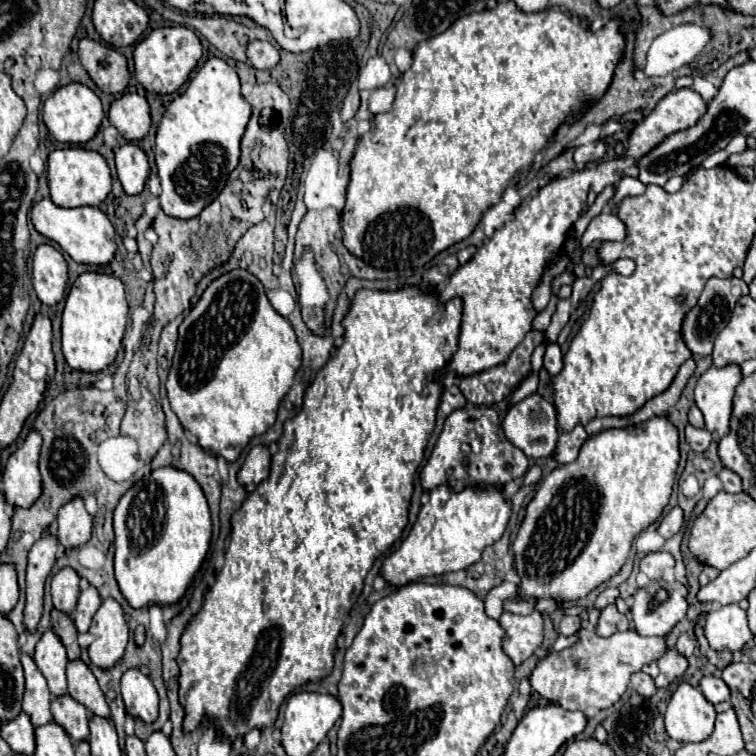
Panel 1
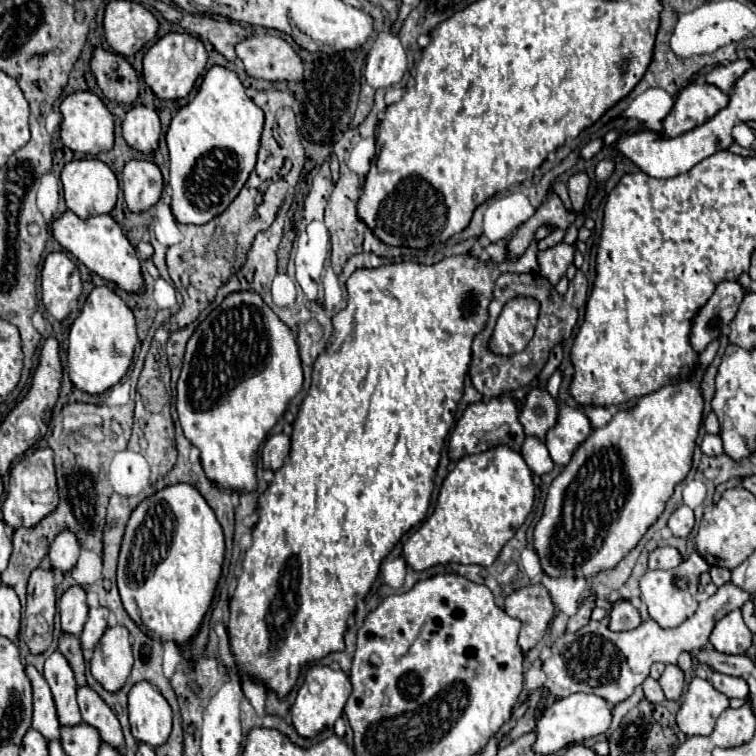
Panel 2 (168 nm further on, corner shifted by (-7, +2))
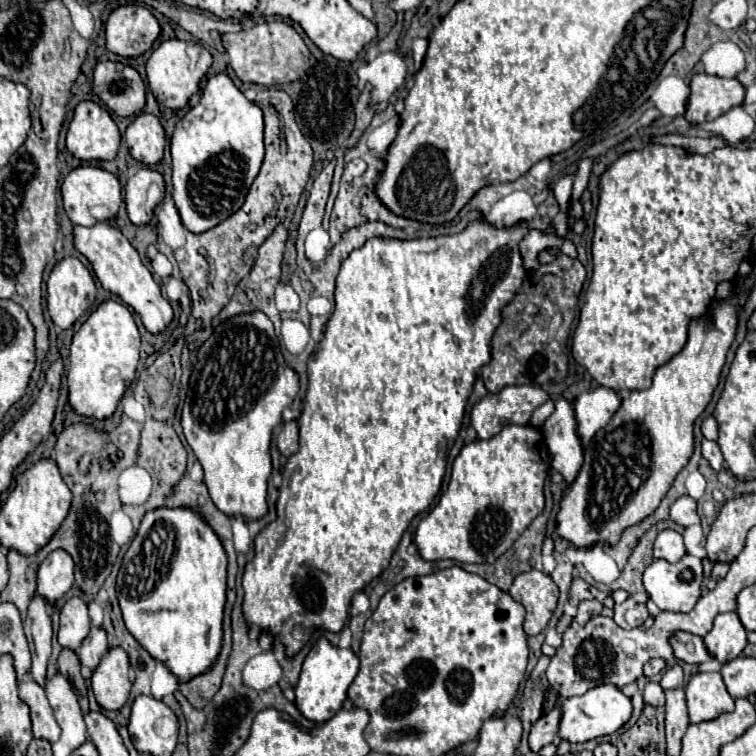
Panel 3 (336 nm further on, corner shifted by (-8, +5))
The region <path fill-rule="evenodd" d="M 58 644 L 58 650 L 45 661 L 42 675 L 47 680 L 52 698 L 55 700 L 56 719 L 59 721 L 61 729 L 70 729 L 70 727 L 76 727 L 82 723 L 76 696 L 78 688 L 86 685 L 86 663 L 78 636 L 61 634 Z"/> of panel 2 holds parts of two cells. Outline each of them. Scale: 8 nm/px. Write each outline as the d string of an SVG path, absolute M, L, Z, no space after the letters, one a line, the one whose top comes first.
M61 634L58 644L58 651L61 652L67 663L69 663L78 688L84 687L86 685L86 663L83 659L83 650L78 636Z
M56 650L45 661L42 675L55 700L56 719L61 729L70 729L81 724L82 717L76 698L78 686L69 663L60 651Z

